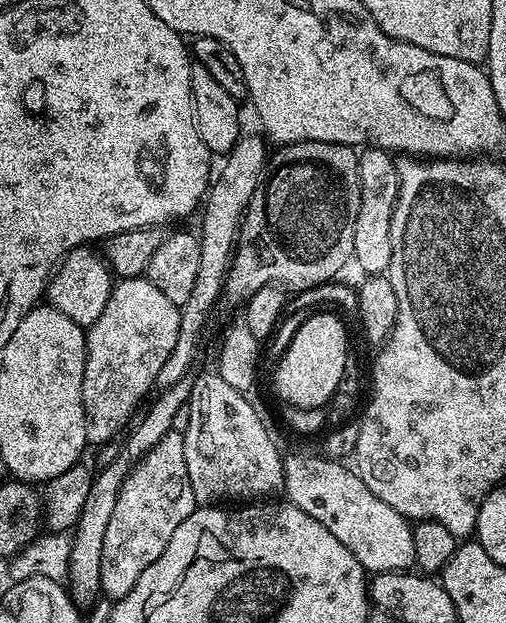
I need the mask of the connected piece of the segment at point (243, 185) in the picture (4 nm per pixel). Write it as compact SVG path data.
M242 135L230 153L224 157L220 174L218 171L208 187L208 194L200 213L201 232L199 231L197 236L201 248L200 267L197 268L193 293L186 304L180 307L181 324L178 326L177 343L174 344L173 352L165 360L156 380L156 385L160 389L173 386L190 373L189 368L195 358L203 326L219 294L221 298L226 285L226 275L230 269L239 227L242 225L242 216L266 175L269 164L269 149L267 150L266 145L268 146L268 143L262 135Z

